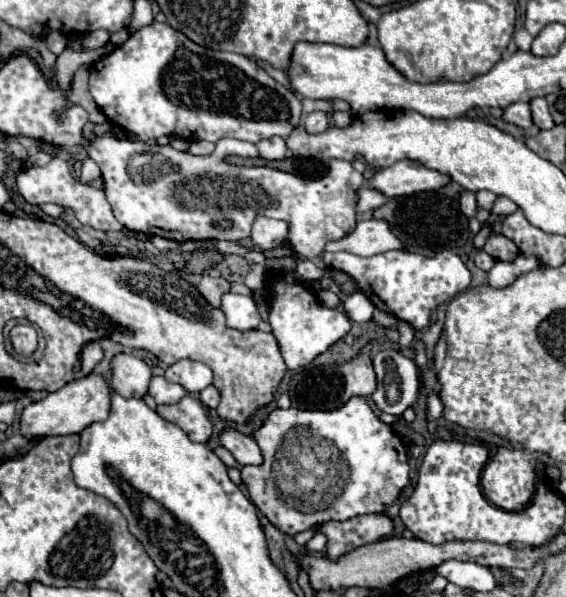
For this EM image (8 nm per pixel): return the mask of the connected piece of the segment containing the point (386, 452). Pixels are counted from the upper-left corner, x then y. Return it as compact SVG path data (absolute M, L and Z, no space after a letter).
M353 397L349 405L335 411L275 409L255 433L255 441L265 461L259 467L243 467L243 483L257 509L287 535L331 519L345 521L361 513L385 513L409 481L403 441L377 419L361 397Z

